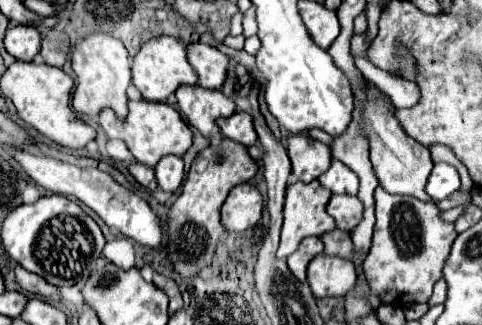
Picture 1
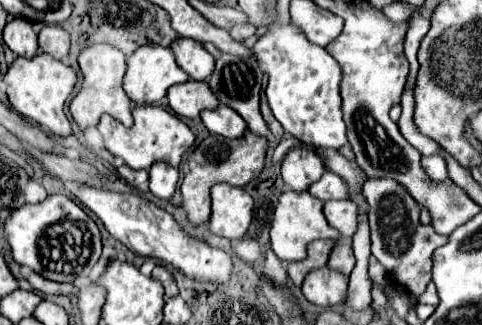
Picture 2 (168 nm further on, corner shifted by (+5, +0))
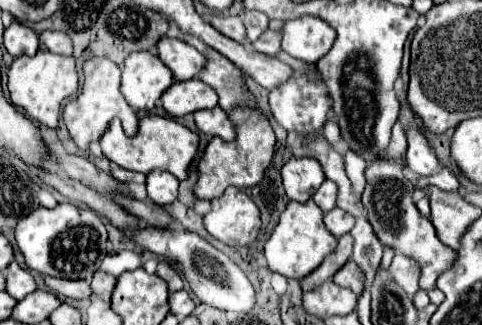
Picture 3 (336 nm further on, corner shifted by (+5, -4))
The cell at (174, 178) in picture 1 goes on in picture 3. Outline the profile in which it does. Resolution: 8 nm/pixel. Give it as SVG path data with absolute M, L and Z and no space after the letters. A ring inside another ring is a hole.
M153 170L147 174L147 196L159 204L159 206L167 206L177 198L177 188L179 188L179 180L163 170Z

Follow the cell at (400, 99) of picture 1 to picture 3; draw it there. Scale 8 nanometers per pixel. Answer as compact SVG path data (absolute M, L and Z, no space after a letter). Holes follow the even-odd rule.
M395 122L391 144L389 144L389 158L387 160L375 160L365 170L367 188L363 192L363 206L369 212L367 220L371 222L371 226L375 230L375 236L381 240L381 244L393 248L399 254L405 254L405 256L413 258L417 262L419 270L421 270L419 288L421 290L433 290L437 276L443 270L451 268L451 264L455 260L455 250L441 244L437 240L437 234L433 232L431 220L425 220L419 214L419 210L413 202L415 186L403 176L403 166L395 164L395 160L405 156L405 150L407 150L407 136L405 136L403 124Z

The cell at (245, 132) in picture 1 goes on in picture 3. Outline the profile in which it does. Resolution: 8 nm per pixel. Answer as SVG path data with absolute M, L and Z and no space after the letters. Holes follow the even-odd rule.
M215 106L213 110L197 110L195 114L195 124L197 128L207 134L207 136L219 136L227 142L235 140L235 128L229 120L229 114L225 110L221 110L219 106Z

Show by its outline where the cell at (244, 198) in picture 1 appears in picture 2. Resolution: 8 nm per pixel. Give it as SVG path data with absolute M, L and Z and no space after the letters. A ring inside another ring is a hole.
M215 184L211 188L213 208L209 230L223 238L243 238L253 218L253 198L237 186Z

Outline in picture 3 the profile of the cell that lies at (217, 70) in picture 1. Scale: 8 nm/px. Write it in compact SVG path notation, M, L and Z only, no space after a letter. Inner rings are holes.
M161 38L157 42L159 58L169 66L175 80L191 80L205 68L205 56L179 38Z

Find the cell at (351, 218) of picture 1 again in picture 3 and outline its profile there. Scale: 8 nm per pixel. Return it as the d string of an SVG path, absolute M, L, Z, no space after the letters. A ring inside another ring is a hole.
M333 208L333 210L329 210L329 212L325 214L325 226L327 226L327 230L329 230L335 238L341 238L343 234L347 234L347 232L353 230L355 218L353 218L349 212L341 210L341 208Z

